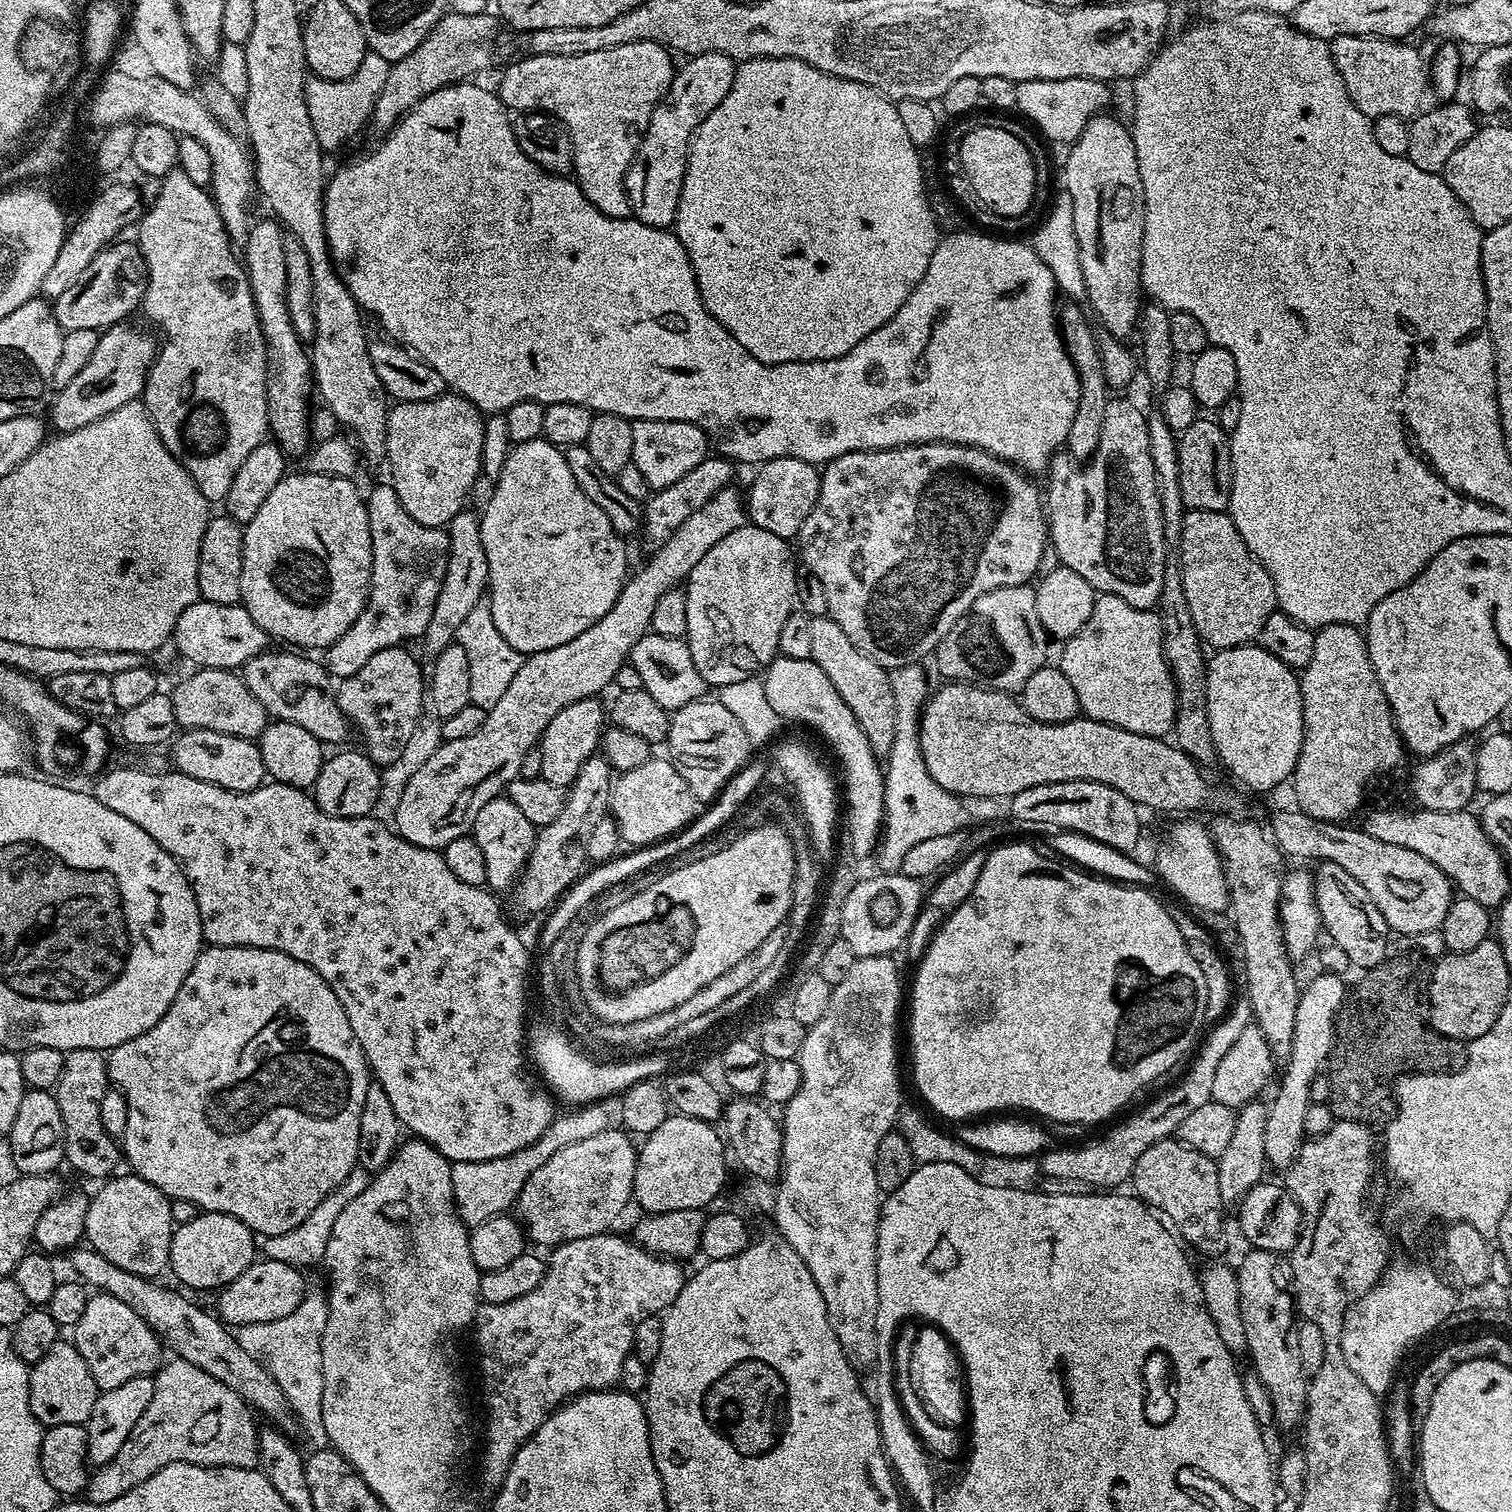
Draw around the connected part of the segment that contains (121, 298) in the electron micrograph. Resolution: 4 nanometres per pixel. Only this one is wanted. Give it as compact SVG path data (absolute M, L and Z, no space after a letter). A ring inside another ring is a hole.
M135 243L105 246L86 270L62 294L54 299L52 316L60 329L94 330L100 332L129 319L128 314L141 305L144 296L146 273L144 259Z

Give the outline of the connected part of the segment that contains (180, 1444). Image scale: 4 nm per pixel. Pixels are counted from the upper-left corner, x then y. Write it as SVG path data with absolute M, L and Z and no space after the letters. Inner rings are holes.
M172 1358L155 1373L156 1389L154 1398L150 1398L150 1406L142 1410L142 1418L138 1418L138 1426L130 1430L126 1442L122 1442L122 1450L110 1458L110 1462L99 1465L89 1475L88 1485L83 1495L90 1504L114 1502L114 1498L122 1498L126 1490L138 1486L138 1482L146 1482L150 1474L158 1474L162 1466L170 1466L174 1462L197 1464L203 1468L256 1468L260 1459L260 1432L256 1428L257 1417L253 1409L230 1386L222 1386L218 1378L210 1378L206 1370L198 1370L190 1362Z

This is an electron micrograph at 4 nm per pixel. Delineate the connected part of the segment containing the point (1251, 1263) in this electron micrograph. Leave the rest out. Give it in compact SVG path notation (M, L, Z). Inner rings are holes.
M1252 1248L1236 1268L1242 1302L1242 1322L1246 1325L1247 1359L1252 1359L1251 1371L1258 1374L1274 1401L1275 1427L1299 1429L1308 1405L1309 1377L1304 1375L1298 1359L1298 1334L1294 1317L1292 1266L1287 1255Z

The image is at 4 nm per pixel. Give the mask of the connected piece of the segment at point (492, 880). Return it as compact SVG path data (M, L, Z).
M501 794L495 800L486 802L482 810L478 810L478 818L472 824L471 836L482 846L482 854L486 858L487 887L511 889L515 885L519 875L524 870L524 863L528 861L528 855L532 853L532 847L536 841L536 825L530 822L514 806L514 802L508 800L507 795Z

